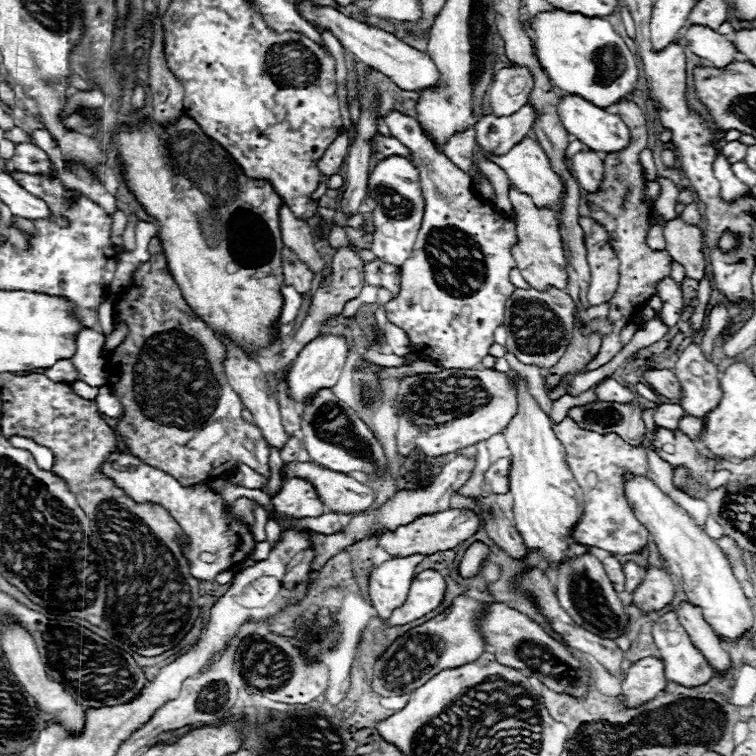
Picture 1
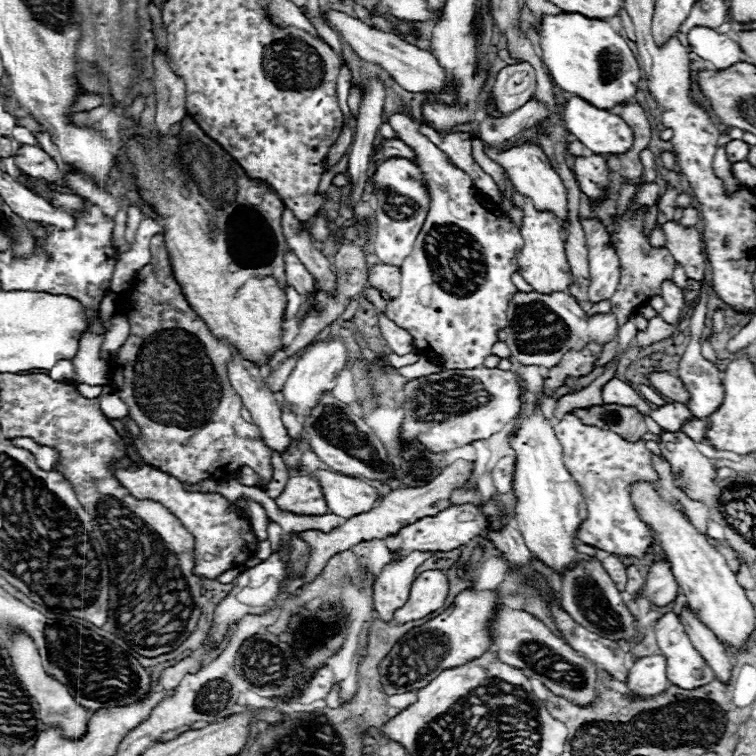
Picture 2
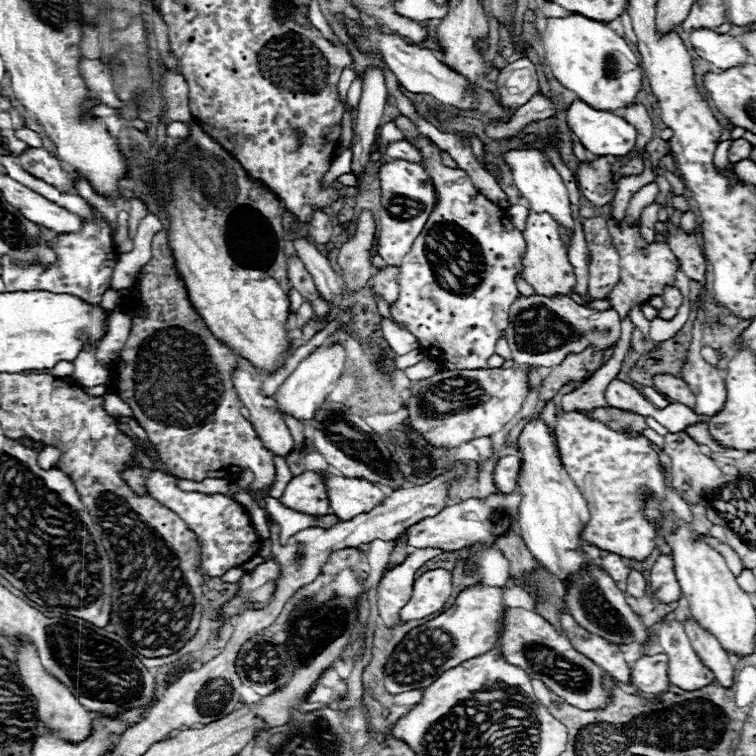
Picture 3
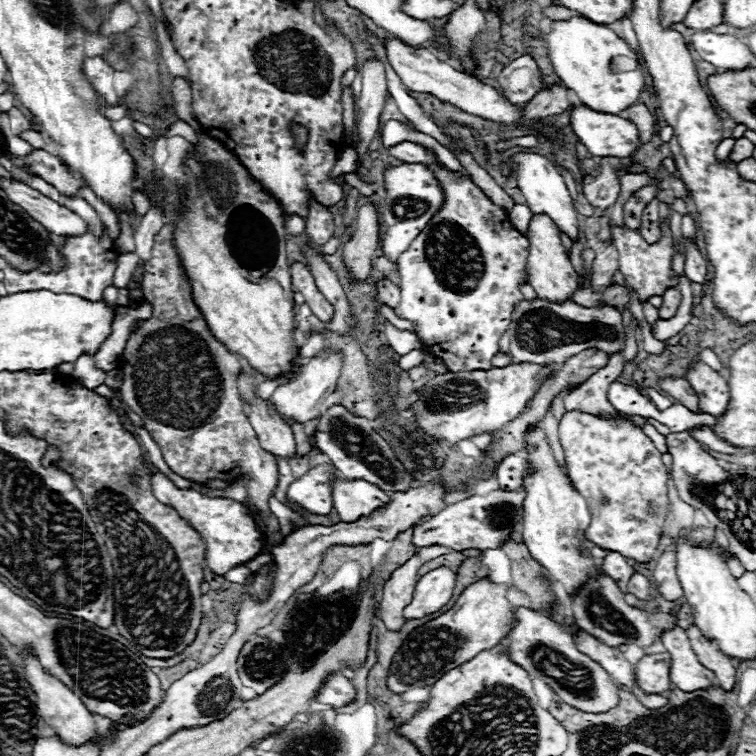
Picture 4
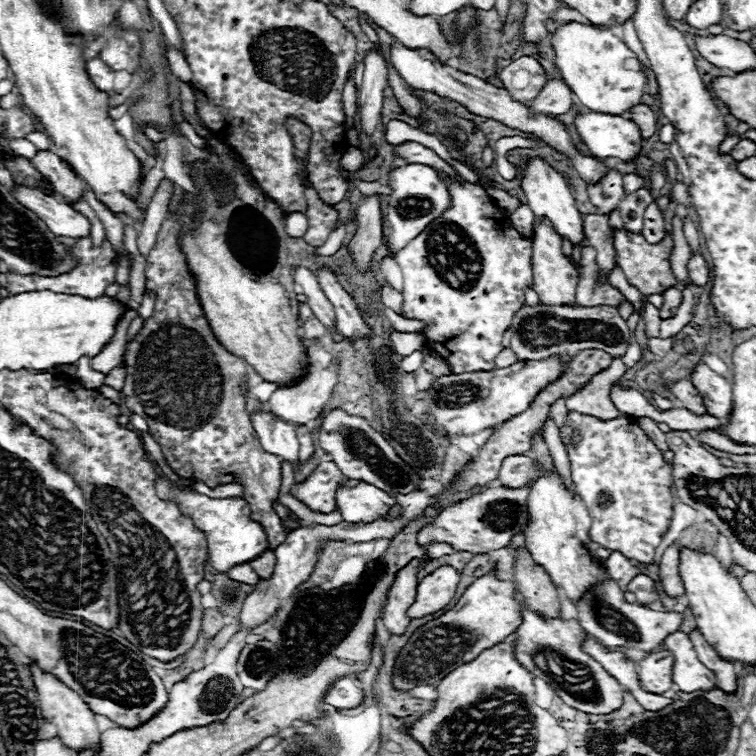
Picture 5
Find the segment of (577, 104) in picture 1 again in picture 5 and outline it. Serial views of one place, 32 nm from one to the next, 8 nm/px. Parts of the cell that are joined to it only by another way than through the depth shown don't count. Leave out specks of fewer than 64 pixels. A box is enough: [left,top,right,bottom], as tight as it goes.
[576,114,642,162]

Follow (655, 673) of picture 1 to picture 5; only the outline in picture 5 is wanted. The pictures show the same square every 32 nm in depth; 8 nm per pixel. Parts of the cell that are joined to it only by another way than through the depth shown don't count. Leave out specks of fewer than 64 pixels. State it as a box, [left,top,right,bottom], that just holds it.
[638,650,674,694]

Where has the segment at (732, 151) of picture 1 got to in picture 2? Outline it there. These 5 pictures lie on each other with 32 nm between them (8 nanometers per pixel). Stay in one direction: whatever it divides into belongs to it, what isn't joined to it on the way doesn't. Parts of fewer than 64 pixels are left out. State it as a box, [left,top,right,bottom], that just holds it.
[726,140,750,164]

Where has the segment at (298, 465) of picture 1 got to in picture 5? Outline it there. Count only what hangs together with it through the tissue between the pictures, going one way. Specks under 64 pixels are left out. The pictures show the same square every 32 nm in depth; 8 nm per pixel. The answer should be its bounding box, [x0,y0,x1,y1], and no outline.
[336,482,396,522]

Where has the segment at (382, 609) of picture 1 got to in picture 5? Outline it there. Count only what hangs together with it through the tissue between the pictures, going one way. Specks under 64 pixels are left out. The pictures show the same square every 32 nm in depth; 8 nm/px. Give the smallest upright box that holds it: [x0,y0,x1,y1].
[382,542,456,634]

